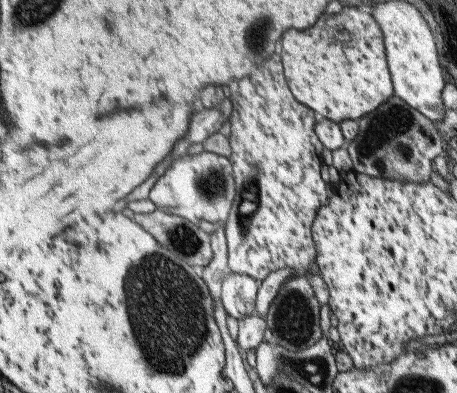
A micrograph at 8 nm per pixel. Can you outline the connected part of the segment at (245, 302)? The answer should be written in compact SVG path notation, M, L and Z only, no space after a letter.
M232 271L226 275L221 289L221 301L228 315L235 319L243 319L254 313L260 284L250 275Z

